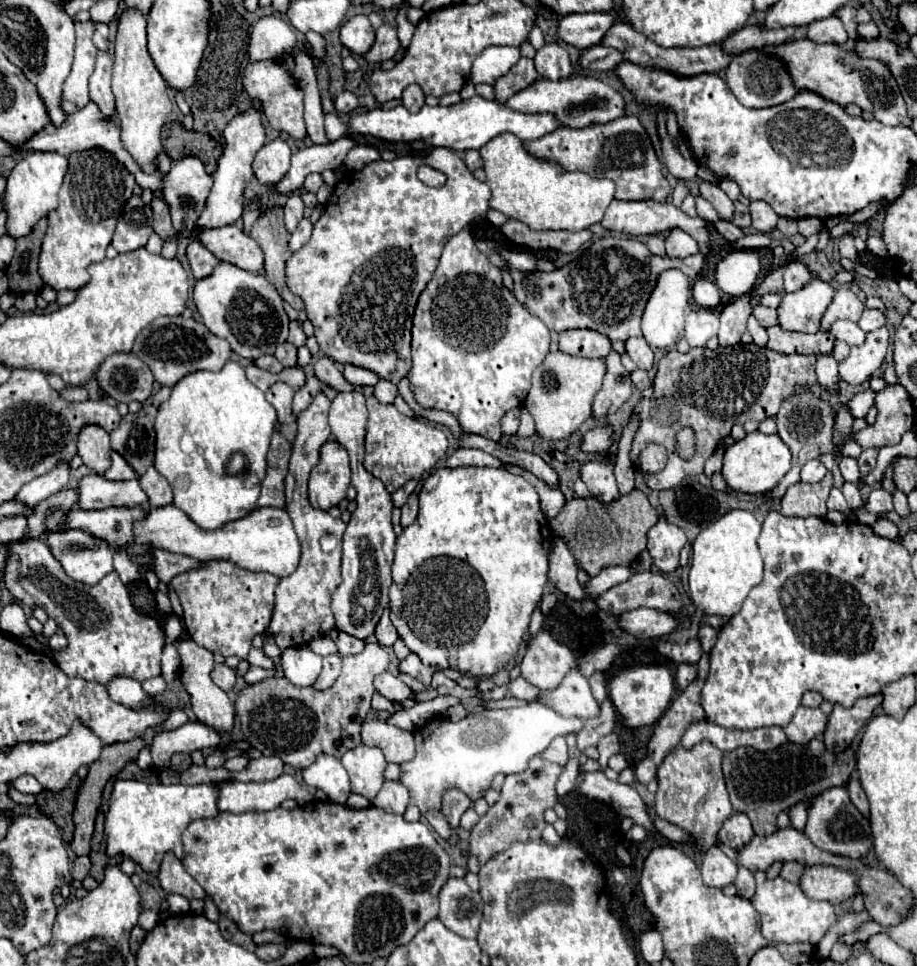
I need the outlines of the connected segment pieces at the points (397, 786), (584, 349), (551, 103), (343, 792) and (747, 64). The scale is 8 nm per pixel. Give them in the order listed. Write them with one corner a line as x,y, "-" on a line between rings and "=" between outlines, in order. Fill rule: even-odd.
385,781
377,797
373,799
375,807
381,807
387,813
397,813
397,815
403,815
407,803
409,803
409,791
407,787
401,785
401,781
=
567,329
559,333
559,349
581,357
607,357
611,339
591,329
=
571,75
561,81
537,79
531,87
513,95
505,105
515,111
525,111
525,113
551,113
559,119
559,123
571,129
583,129
589,125
605,125
625,115
625,101
621,93
617,93
613,87
609,87
601,79
589,77
589,75
=
319,755
313,765
303,769
303,779
307,785
317,787
327,793
333,803
345,803
351,795
349,791
349,775
341,765
341,759
333,755
=
757,49
745,51
731,61
725,69
725,83
745,107
773,107
795,97
795,87
791,85
791,77
783,63
769,55
761,55

